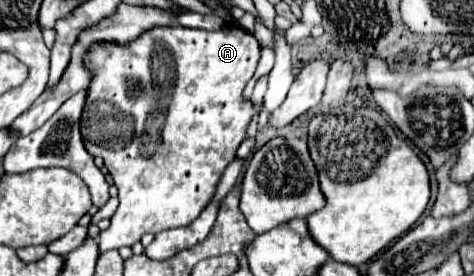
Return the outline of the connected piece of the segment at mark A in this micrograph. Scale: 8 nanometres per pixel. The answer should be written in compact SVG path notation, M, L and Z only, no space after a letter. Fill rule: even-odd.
M170 25L170 27L152 27L148 31L144 31L138 39L134 39L132 43L126 43L124 47L120 47L120 43L102 42L96 43L96 47L88 49L88 59L84 59L84 63L88 63L88 69L92 72L90 80L90 89L86 93L86 103L84 103L84 111L82 111L82 119L80 119L80 133L82 139L86 141L86 151L90 151L94 157L102 157L106 169L110 171L110 175L114 177L114 185L118 187L118 199L120 205L116 209L116 213L110 219L110 227L106 231L100 233L100 251L108 251L108 249L120 249L122 245L134 245L142 239L144 233L160 233L166 229L174 229L174 227L184 227L188 223L192 223L200 211L210 203L218 179L222 175L222 171L226 169L228 163L234 161L236 157L236 149L240 147L240 143L246 137L246 129L252 121L254 115L260 115L262 109L256 109L256 105L250 99L244 99L244 89L246 83L254 77L254 71L258 67L258 59L260 59L260 45L256 41L256 37L252 33L242 31L240 27L234 25L226 25L220 31L202 31L202 29L186 29L180 25ZM162 99L170 99L170 105L166 109L160 107Z

